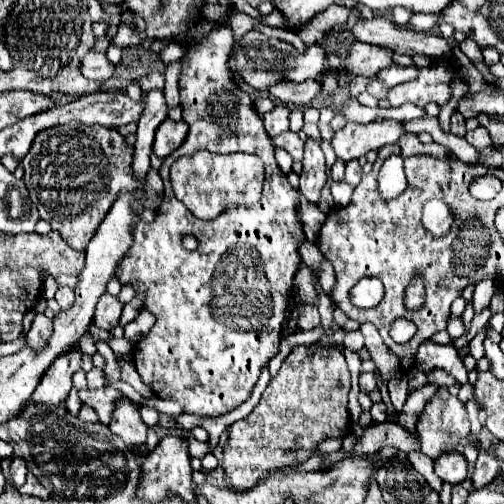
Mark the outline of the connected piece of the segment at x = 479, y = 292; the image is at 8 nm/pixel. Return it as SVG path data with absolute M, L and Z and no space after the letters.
M485 278L475 286L475 290L473 290L473 310L475 310L475 314L481 314L489 306L493 292L495 292L495 282L491 278Z

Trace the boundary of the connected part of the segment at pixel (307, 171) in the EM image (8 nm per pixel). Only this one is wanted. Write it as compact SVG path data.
M307 138L299 190L307 200L311 200L315 204L319 202L319 192L327 180L325 170L327 170L327 166L325 166L325 154L321 150L321 144L315 138Z

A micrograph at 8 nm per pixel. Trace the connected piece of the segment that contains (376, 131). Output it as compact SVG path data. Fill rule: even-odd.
M373 120L367 124L347 122L343 130L337 130L331 144L337 158L349 162L351 158L365 156L369 150L379 150L385 144L397 144L405 136L405 122L399 120Z

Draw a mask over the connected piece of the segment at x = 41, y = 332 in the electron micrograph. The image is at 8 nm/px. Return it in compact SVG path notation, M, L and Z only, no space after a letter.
M37 314L31 324L31 330L27 332L27 344L35 350L43 350L51 338L51 330L53 322L45 314Z

